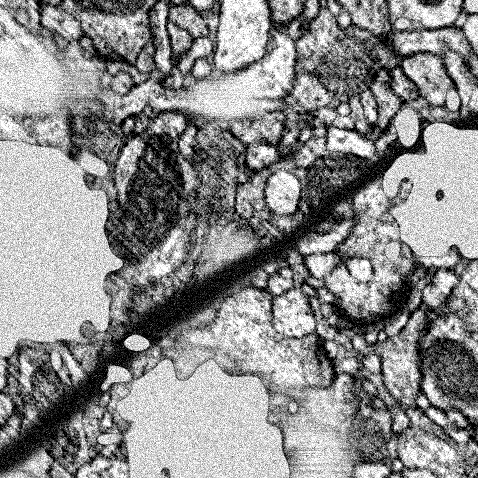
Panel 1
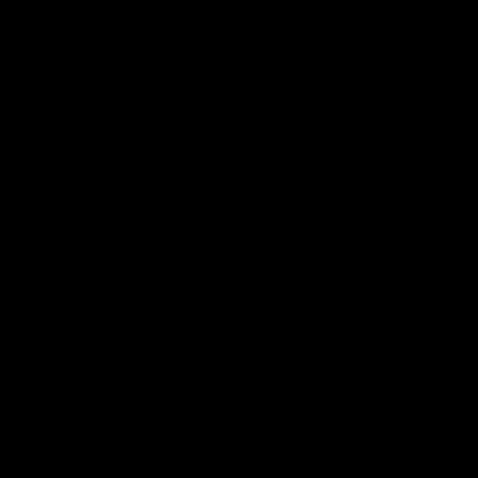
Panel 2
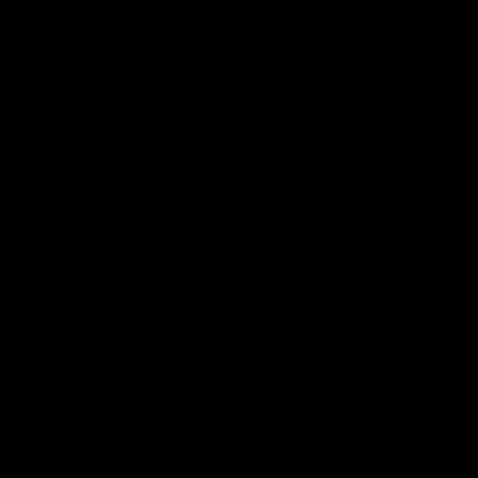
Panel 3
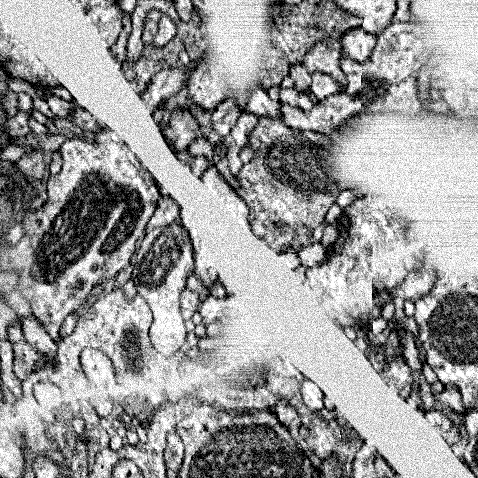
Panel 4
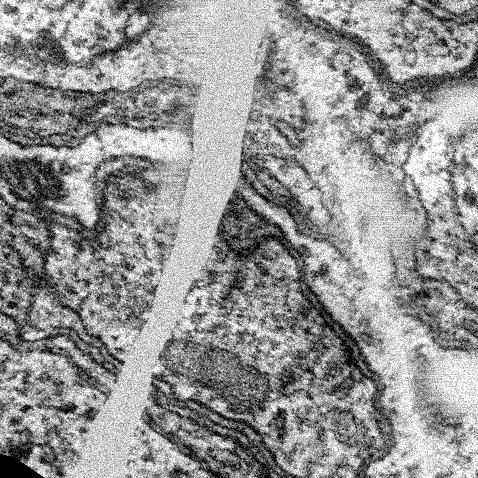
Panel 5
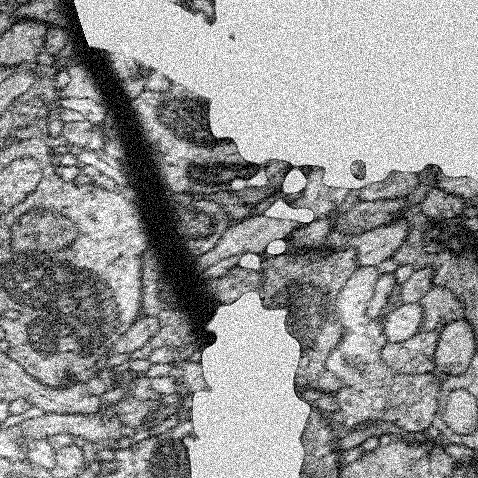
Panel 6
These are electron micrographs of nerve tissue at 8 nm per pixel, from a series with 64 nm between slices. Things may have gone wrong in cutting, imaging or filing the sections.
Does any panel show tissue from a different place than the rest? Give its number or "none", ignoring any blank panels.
5

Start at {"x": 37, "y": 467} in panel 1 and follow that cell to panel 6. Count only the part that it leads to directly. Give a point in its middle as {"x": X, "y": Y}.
{"x": 21, "y": 44}

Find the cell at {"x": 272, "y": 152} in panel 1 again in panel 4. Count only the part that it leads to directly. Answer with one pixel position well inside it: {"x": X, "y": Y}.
{"x": 227, "y": 115}

